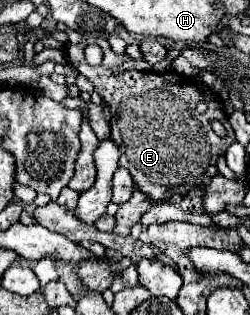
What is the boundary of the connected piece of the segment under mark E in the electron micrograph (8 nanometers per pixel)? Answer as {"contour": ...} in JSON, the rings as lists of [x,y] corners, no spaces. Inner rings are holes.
{"contour":[[[96,38],[92,40],[82,40],[80,44],[68,44],[65,48],[66,58],[80,74],[84,74],[92,86],[96,88],[96,92],[102,96],[102,100],[110,106],[112,112],[112,138],[114,142],[118,142],[120,146],[120,166],[124,166],[132,178],[134,184],[146,192],[154,202],[162,202],[164,198],[172,196],[172,194],[186,194],[190,190],[196,190],[200,184],[206,184],[214,174],[218,174],[216,170],[216,158],[220,154],[224,154],[224,150],[234,142],[234,132],[232,126],[228,122],[228,116],[222,112],[220,102],[216,100],[214,104],[214,94],[208,92],[204,86],[192,84],[186,76],[180,76],[176,72],[166,72],[166,74],[156,74],[156,72],[136,72],[136,70],[128,70],[128,72],[110,72],[104,70],[104,66],[98,68],[90,68],[82,58],[84,58],[84,48],[96,42]],[[198,102],[208,102],[208,112],[200,114],[196,110]],[[218,118],[224,126],[226,126],[226,136],[220,138],[214,134],[214,130],[210,128],[210,120]]]}

